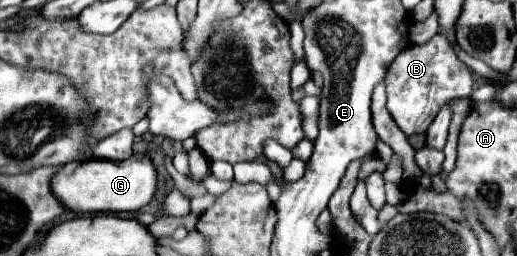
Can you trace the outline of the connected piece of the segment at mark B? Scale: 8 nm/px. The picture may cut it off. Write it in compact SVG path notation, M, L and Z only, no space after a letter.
M435 35L425 45L409 45L387 69L387 109L405 135L425 133L439 109L457 97L471 97L473 77L469 67L457 59L449 41Z

